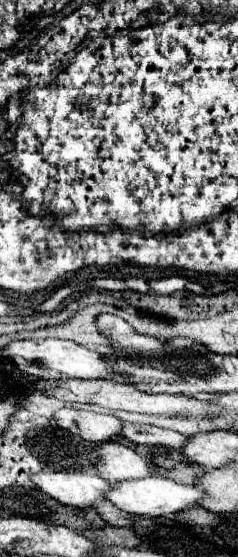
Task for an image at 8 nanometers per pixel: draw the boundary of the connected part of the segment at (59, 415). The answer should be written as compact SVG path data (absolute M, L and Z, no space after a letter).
M75 408L57 410L55 420L61 428L89 442L115 440L119 436L119 426L123 424L115 416L105 416L105 414L97 414L91 410L75 410Z

